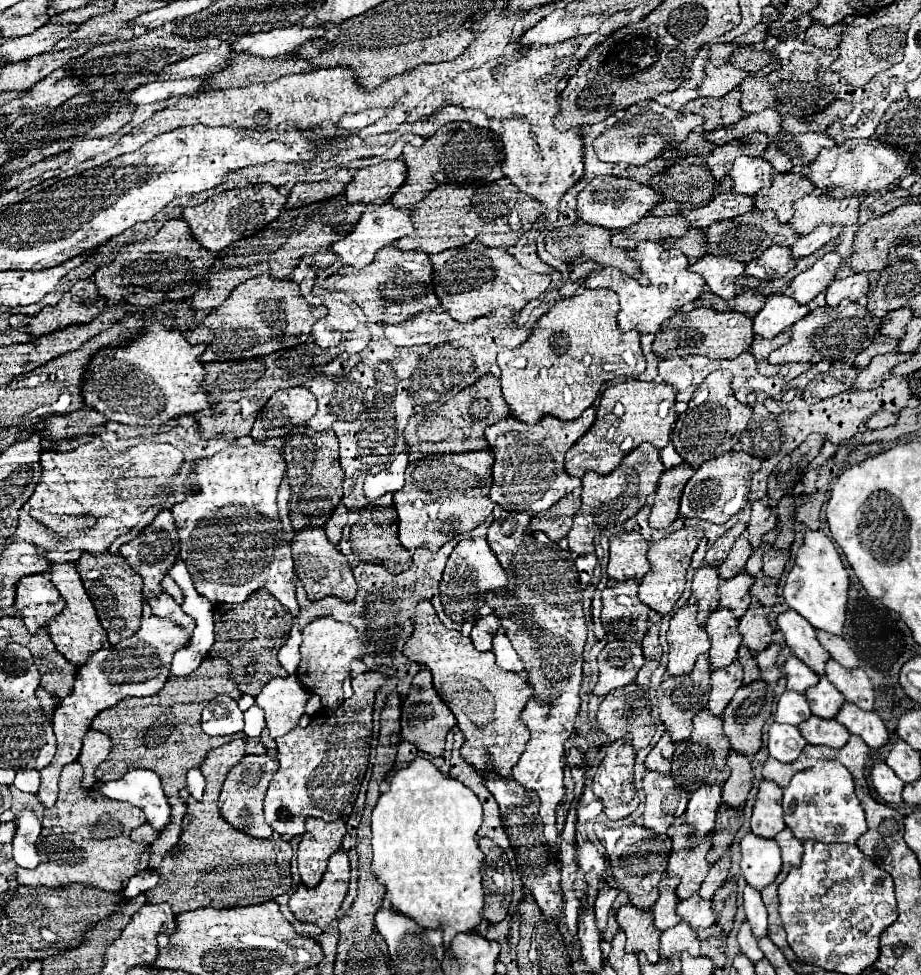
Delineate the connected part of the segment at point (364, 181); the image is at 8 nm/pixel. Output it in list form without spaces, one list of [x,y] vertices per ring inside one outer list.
[[[381,162],[361,168],[347,184],[347,200],[363,204],[385,204],[407,178],[405,162]]]

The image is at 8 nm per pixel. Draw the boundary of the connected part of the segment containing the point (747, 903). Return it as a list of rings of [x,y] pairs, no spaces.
[[[745,886],[743,908],[747,914],[747,922],[751,924],[753,936],[755,938],[767,936],[767,910],[765,910],[765,904],[761,900],[761,894],[757,890],[753,890],[751,886]]]

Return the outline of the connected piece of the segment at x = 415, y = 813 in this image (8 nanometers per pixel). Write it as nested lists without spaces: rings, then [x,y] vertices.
[[[417,758],[407,768],[395,772],[389,792],[381,794],[373,810],[373,876],[385,886],[387,898],[395,912],[413,918],[425,930],[443,930],[445,950],[449,950],[451,940],[457,934],[475,934],[483,920],[485,892],[481,886],[481,866],[485,856],[477,846],[477,830],[481,822],[483,808],[479,798],[459,780],[443,776],[425,758]]]

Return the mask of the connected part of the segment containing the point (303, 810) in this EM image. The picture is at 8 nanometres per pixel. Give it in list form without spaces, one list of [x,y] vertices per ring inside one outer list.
[[[365,672],[353,678],[355,694],[339,708],[323,708],[307,728],[295,726],[287,736],[277,738],[279,770],[265,796],[265,820],[281,836],[305,834],[307,818],[347,820],[357,800],[363,776],[369,766],[373,736],[373,704],[377,690],[387,682],[379,672]]]

